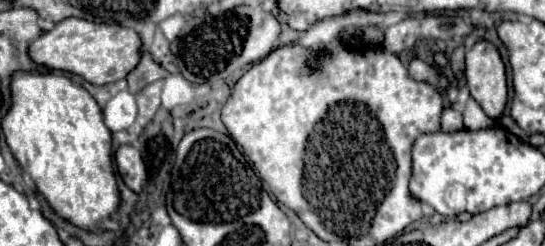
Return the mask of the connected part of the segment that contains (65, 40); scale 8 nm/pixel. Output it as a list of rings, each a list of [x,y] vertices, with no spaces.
[[[65,18],[53,30],[39,36],[31,44],[29,52],[37,64],[79,74],[91,84],[109,84],[125,78],[139,64],[141,36],[133,28],[119,24],[97,24],[83,18]]]

